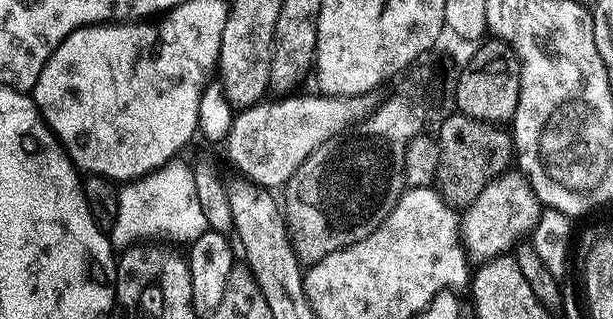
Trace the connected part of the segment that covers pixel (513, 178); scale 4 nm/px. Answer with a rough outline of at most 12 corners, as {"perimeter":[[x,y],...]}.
{"perimeter":[[510,169],[460,215],[469,258],[507,254],[543,206]]}

